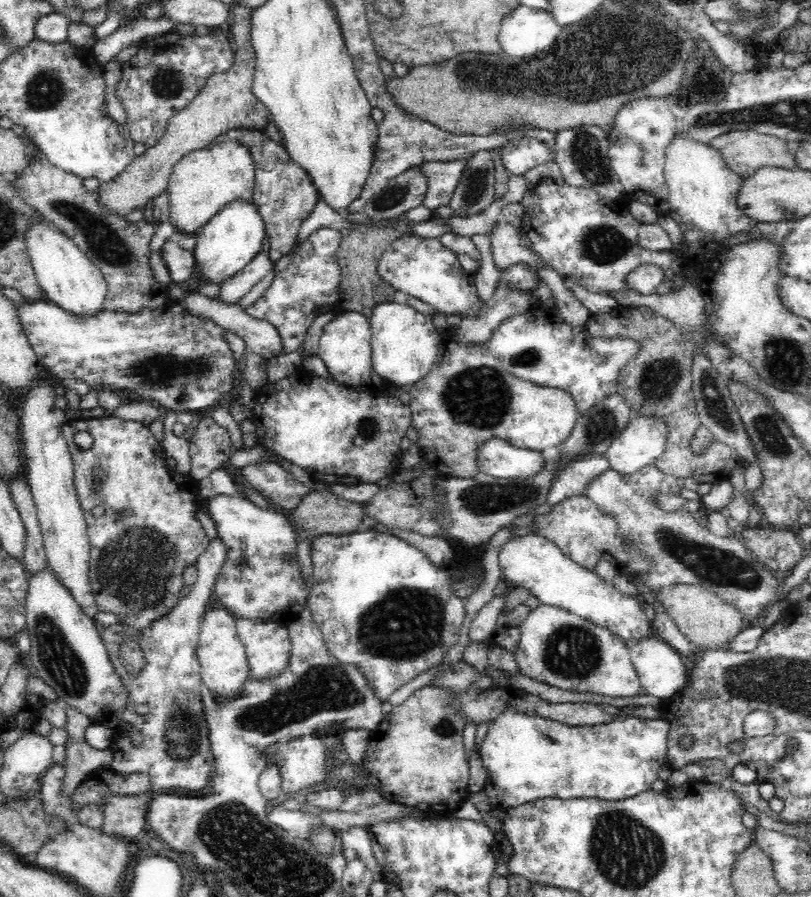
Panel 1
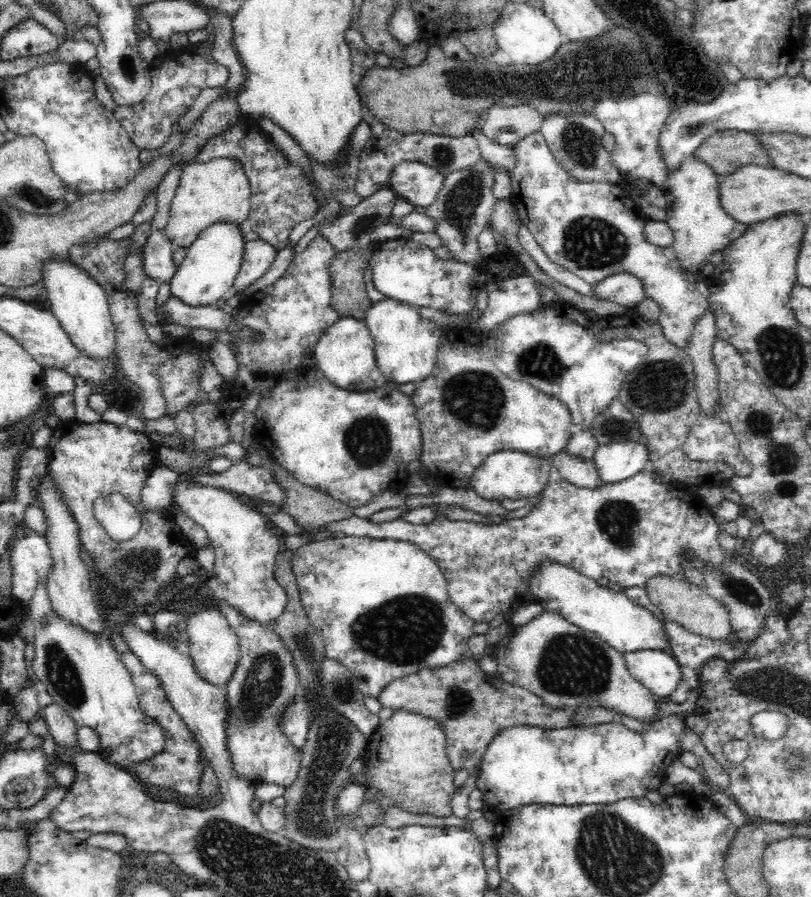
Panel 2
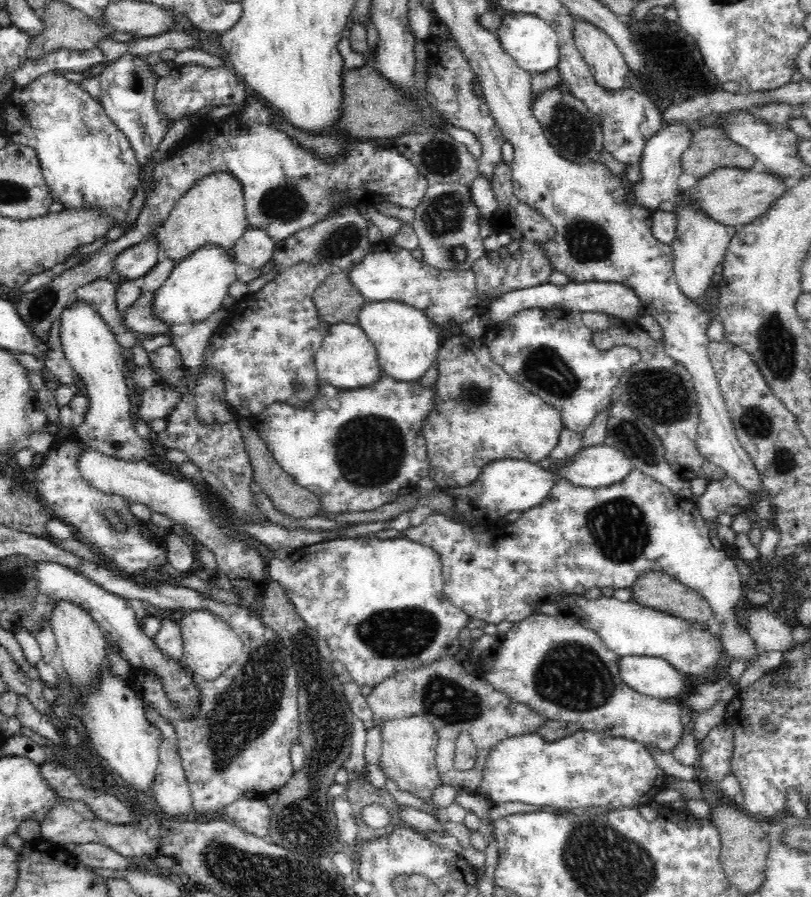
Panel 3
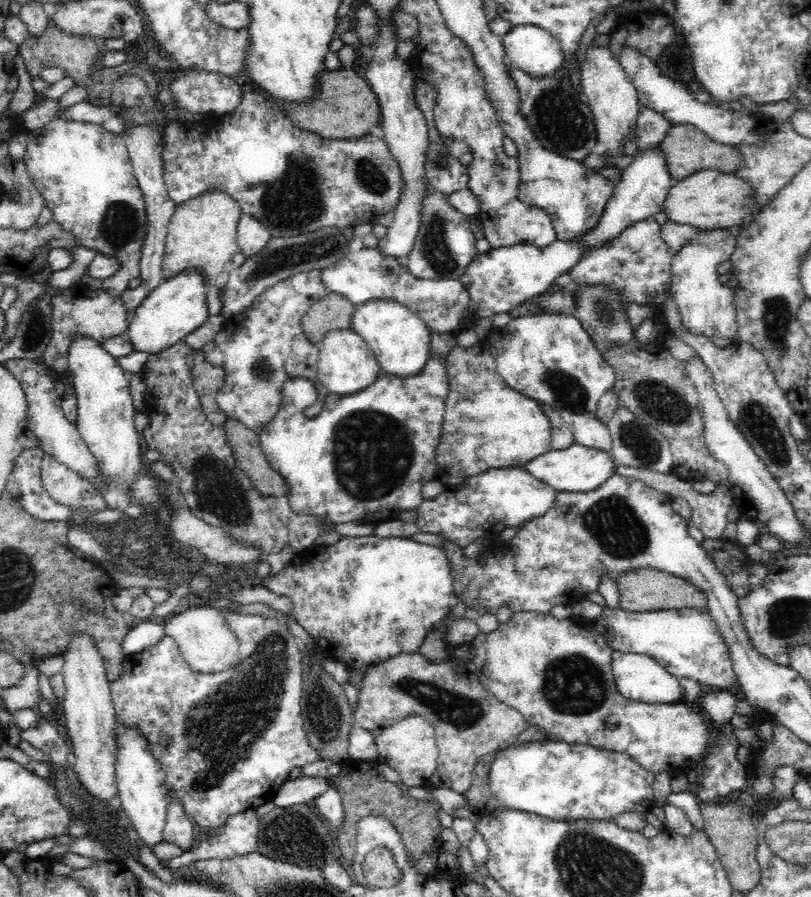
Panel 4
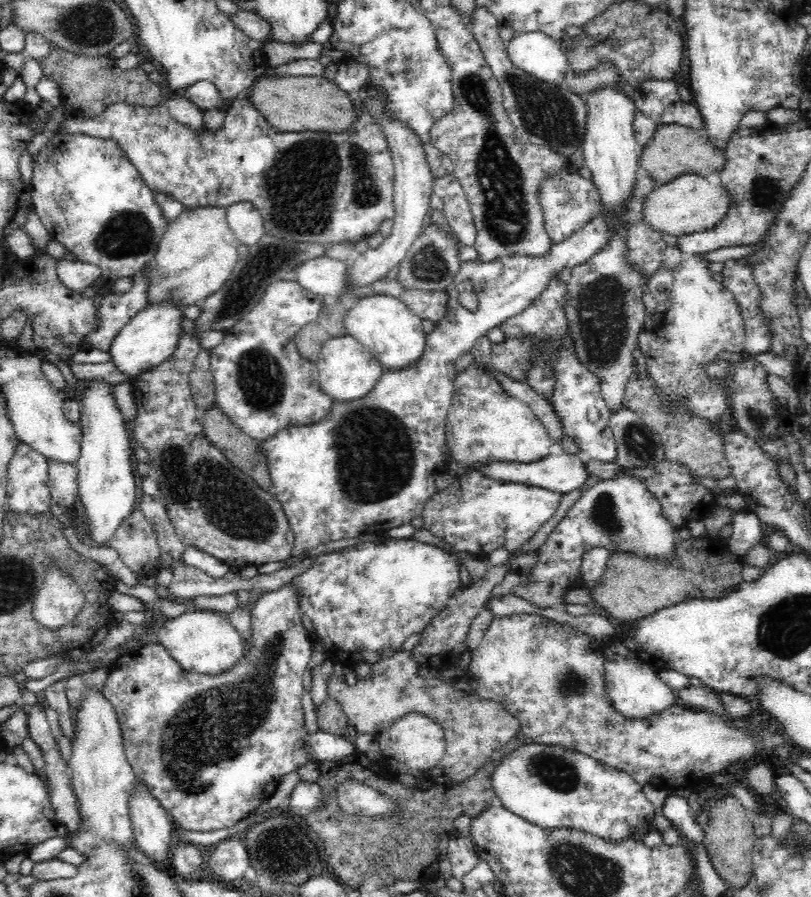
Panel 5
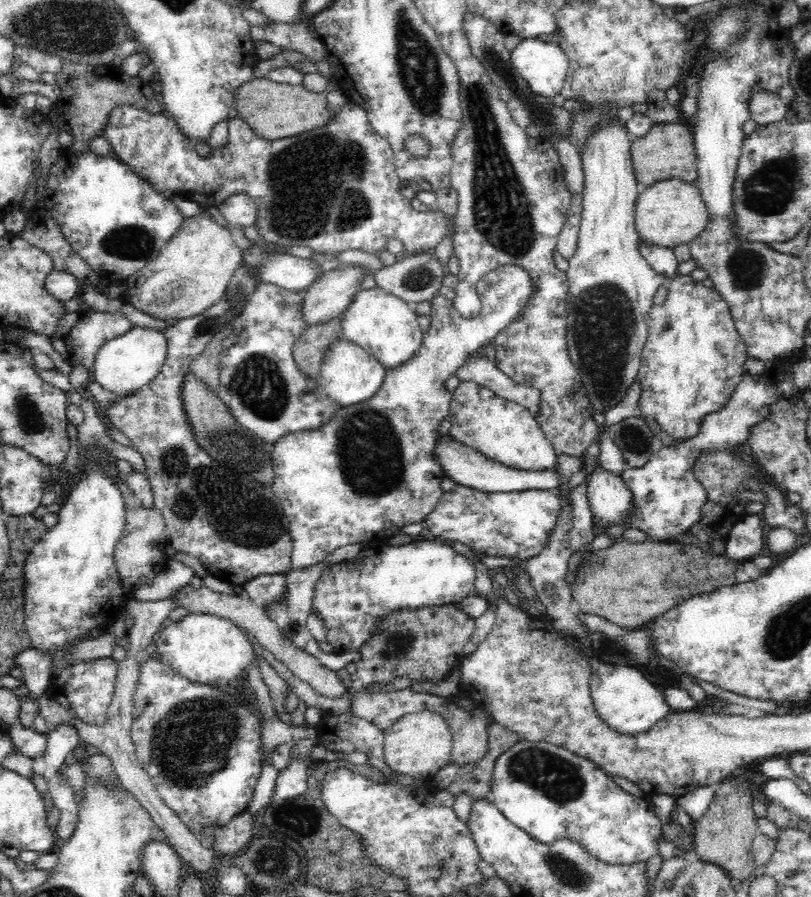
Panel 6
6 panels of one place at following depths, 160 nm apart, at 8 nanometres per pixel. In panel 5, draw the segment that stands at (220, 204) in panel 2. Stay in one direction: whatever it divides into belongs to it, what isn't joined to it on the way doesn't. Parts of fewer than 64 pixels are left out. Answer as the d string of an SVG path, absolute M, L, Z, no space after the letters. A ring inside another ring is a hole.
M216 206L186 208L170 222L153 261L144 267L150 275L147 301L158 303L172 298L184 306L199 304L226 284L240 256L238 246L239 241L226 219L226 209Z

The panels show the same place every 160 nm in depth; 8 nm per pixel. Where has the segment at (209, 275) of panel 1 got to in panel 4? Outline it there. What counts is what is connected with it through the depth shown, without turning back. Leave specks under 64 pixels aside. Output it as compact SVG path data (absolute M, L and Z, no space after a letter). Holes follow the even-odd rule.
M188 268L155 287L133 311L129 322L130 326L125 335L132 345L133 352L158 354L160 350L172 348L182 342L188 334L202 326L209 317L207 306L204 304L206 279L208 278L198 273L198 268Z

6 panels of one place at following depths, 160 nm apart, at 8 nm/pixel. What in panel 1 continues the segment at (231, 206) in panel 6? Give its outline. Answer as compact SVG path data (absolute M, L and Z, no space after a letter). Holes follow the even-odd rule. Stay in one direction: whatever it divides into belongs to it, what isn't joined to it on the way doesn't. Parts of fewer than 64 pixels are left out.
M263 251L258 252L254 256L254 260L243 270L240 270L234 277L226 278L224 282L220 282L218 295L212 299L224 302L227 305L237 304L244 294L250 292L254 284L258 284L272 270L273 263L269 254Z

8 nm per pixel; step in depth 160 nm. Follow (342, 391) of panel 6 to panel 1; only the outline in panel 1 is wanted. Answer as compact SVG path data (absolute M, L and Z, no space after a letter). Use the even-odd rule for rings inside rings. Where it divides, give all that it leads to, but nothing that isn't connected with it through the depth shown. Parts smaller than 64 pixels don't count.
M354 310L340 311L324 328L317 355L335 381L354 389L370 389L377 381L373 369L369 317Z

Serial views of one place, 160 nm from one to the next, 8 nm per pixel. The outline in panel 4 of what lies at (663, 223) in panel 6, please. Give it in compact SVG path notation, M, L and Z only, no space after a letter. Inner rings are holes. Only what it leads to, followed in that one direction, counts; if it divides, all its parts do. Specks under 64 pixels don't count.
M699 170L689 177L675 182L663 208L672 223L688 224L699 230L729 230L742 222L750 221L754 210L758 210L758 196L754 188L734 173L718 170Z

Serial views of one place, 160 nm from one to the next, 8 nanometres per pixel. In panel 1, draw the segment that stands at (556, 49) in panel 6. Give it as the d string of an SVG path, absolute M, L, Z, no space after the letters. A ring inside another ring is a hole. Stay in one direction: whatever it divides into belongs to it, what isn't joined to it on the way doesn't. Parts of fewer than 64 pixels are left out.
M520 4L502 19L498 38L502 54L514 58L536 56L556 42L561 30L550 12Z

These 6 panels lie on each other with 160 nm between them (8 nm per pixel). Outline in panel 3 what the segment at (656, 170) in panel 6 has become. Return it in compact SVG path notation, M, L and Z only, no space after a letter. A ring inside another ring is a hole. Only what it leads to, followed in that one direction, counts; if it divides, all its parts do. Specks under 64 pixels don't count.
M706 125L693 134L689 147L681 154L681 167L684 174L699 179L716 169L757 169L759 165L757 158L746 147L729 138L729 134Z

